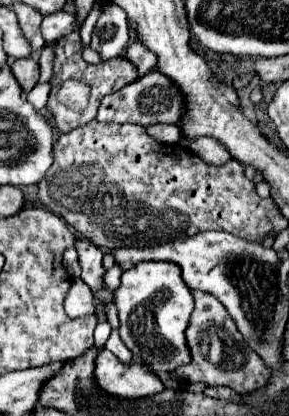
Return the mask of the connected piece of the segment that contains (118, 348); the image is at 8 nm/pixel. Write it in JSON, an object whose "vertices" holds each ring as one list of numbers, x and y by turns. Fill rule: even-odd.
{"vertices":[[113,329,113,333,109,335,109,339,107,339,107,343,105,343,105,349,109,349,109,351,113,351,123,363,131,363,133,361,133,355,131,355,131,351,127,351,127,347,123,345,123,341,119,339,119,333,117,333,117,329]]}

